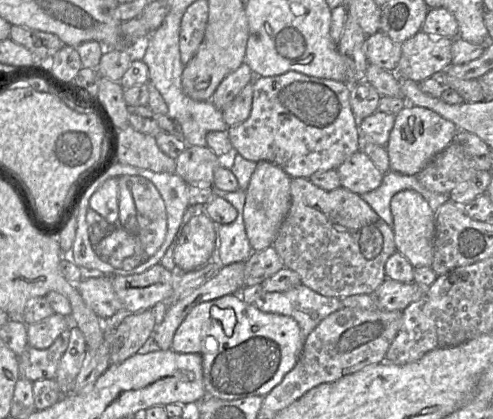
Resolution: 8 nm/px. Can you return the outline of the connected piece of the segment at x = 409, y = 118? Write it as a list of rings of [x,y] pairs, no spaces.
[[[406,104],[395,115],[385,149],[389,156],[390,171],[404,175],[417,175],[439,152],[455,138],[457,127],[430,109]]]

